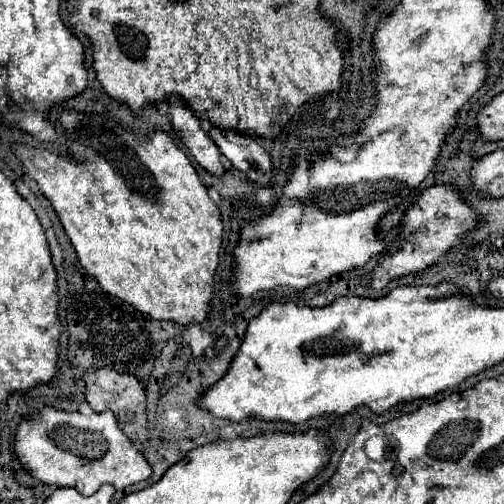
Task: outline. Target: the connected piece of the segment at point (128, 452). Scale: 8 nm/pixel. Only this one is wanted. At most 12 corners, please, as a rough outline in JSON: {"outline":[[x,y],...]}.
{"outline":[[44,406],[14,454],[34,480],[92,496],[152,474],[108,410]]}

